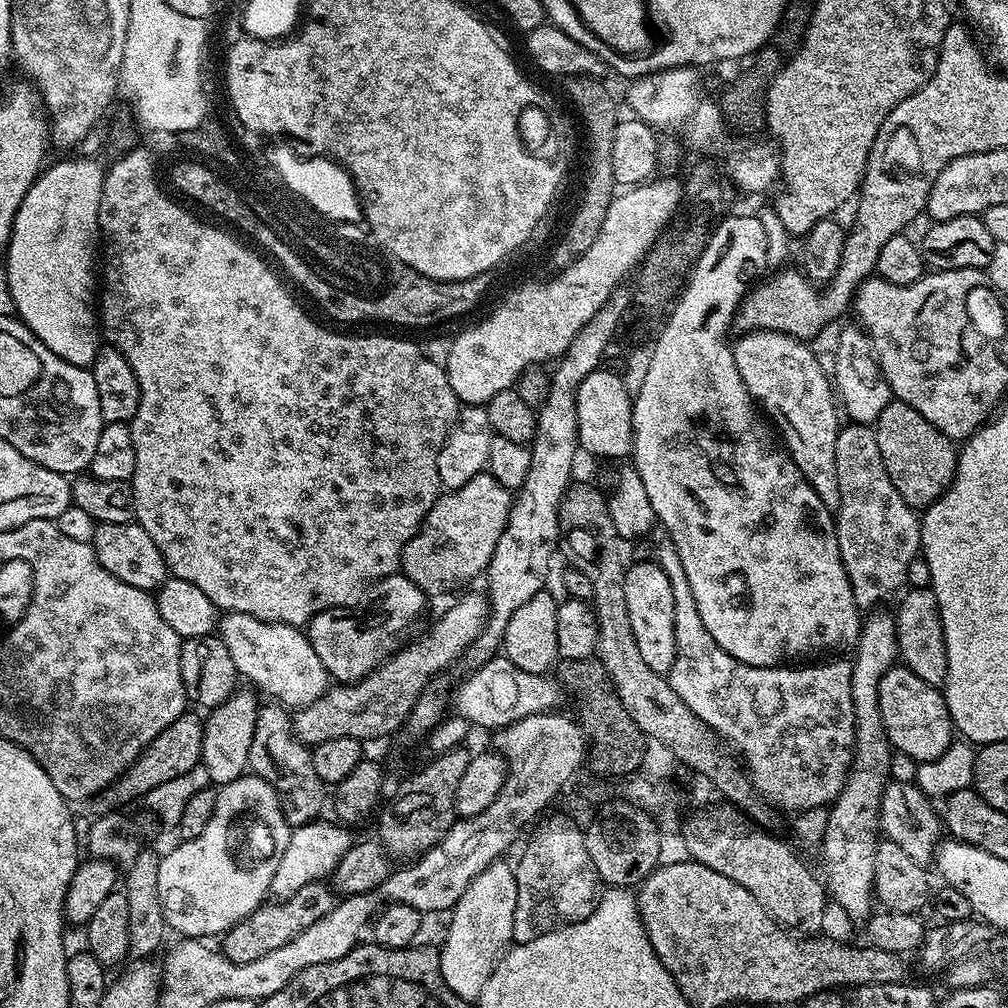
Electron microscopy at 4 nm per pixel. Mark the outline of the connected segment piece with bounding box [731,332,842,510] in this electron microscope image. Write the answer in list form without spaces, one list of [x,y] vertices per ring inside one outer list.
[[[746,332],[739,339],[731,345],[731,350],[746,390],[782,437],[792,461],[802,470],[810,486],[814,486],[818,498],[835,510],[840,504],[840,491],[834,446],[838,442],[842,416],[829,373],[824,373],[819,358],[808,349],[811,347],[792,336],[781,332]]]

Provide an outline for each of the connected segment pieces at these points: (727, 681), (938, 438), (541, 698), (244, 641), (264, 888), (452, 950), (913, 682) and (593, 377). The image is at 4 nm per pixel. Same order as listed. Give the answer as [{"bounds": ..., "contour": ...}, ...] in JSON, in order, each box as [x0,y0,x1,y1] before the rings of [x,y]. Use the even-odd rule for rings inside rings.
[{"bounds":[656,542,856,814],"contour":[[[664,542],[656,556],[660,569],[666,578],[670,578],[670,590],[674,594],[676,657],[674,666],[666,673],[668,685],[674,694],[678,694],[678,698],[682,698],[682,702],[686,702],[693,714],[703,724],[707,724],[717,737],[725,736],[744,755],[743,763],[748,778],[767,803],[791,814],[831,805],[842,790],[848,769],[852,767],[852,752],[856,742],[854,698],[850,694],[851,663],[847,659],[840,660],[844,658],[832,658],[811,666],[755,668],[738,662],[726,654],[726,650],[722,650],[722,646],[710,638],[710,630],[702,626],[698,606],[694,603],[694,593],[690,591],[690,582],[686,582],[686,570],[682,570],[682,558],[678,558],[675,546],[671,542]]]},{"bounds":[874,399,957,510],"contour":[[[891,399],[874,423],[878,450],[882,453],[882,466],[894,482],[894,490],[904,501],[917,510],[932,505],[950,485],[956,473],[957,445],[942,430],[930,426],[914,406]]]},{"bounds":[455,654,562,730],"contour":[[[498,654],[490,662],[486,662],[481,668],[473,668],[467,673],[468,680],[464,680],[456,688],[455,715],[468,720],[468,723],[480,728],[492,728],[499,730],[507,724],[518,722],[527,716],[542,714],[543,712],[555,713],[560,704],[562,689],[555,679],[548,674],[530,674],[526,670],[518,670],[514,662],[510,662],[507,656]]]},{"bounds":[218,612,330,710],"contour":[[[226,612],[219,617],[218,635],[220,641],[226,646],[226,650],[230,650],[230,658],[234,658],[237,673],[243,679],[245,676],[253,684],[251,685],[253,689],[261,688],[268,698],[279,702],[289,710],[299,710],[310,706],[310,702],[322,698],[330,687],[330,677],[322,666],[322,658],[314,654],[314,646],[301,629],[291,628],[288,624],[271,624],[254,618],[250,614]]]},{"bounds":[158,774,293,938],"contour":[[[245,774],[234,782],[219,785],[214,814],[210,814],[210,822],[198,838],[180,840],[177,848],[160,856],[158,866],[158,898],[162,902],[164,922],[184,938],[219,937],[242,922],[265,903],[274,882],[274,870],[278,870],[278,862],[282,862],[282,853],[286,850],[286,842],[290,842],[293,825],[286,822],[282,814],[282,806],[276,792],[262,778]]]},{"bounds":[439,860,518,1001],"contour":[[[495,860],[466,886],[462,898],[450,909],[452,921],[444,936],[444,948],[439,949],[442,978],[454,994],[463,1000],[479,1001],[482,986],[496,969],[496,962],[513,943],[514,910],[518,902],[516,874],[511,863]]]},{"bounds":[880,666,954,762],"contour":[[[894,666],[880,683],[880,713],[888,743],[897,753],[909,756],[915,762],[933,760],[954,742],[952,719],[946,715],[944,693],[930,690],[921,684],[918,674],[903,666]]]},{"bounds":[578,371,633,460],"contour":[[[619,371],[591,372],[578,386],[578,438],[583,451],[592,456],[605,456],[616,460],[619,456],[627,457],[632,450],[632,402],[633,393],[624,385],[623,375]]]}]

